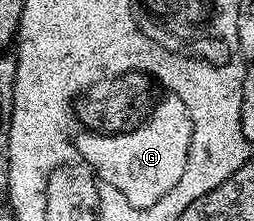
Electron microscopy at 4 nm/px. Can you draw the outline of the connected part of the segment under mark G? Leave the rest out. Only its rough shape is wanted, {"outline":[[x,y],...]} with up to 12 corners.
{"outline":[[164,96],[121,134],[82,132],[95,177],[150,204],[186,171],[191,117]]}

